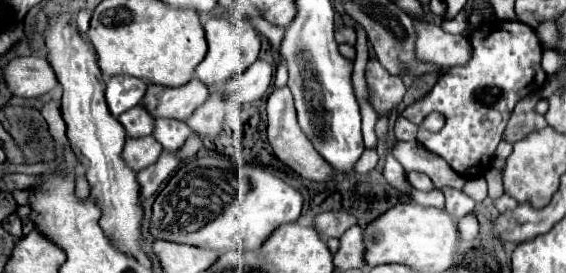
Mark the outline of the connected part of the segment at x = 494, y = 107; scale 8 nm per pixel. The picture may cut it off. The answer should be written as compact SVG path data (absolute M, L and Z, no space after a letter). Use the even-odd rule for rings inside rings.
M498 19L474 29L468 41L472 47L470 61L444 71L432 91L406 107L404 115L408 121L418 125L418 141L428 151L440 155L456 173L474 177L486 173L470 169L486 169L502 139L502 131L514 105L528 93L536 91L536 81L540 81L542 75L542 47L532 27L520 21ZM434 111L446 117L446 125L438 133L422 127L422 121Z

